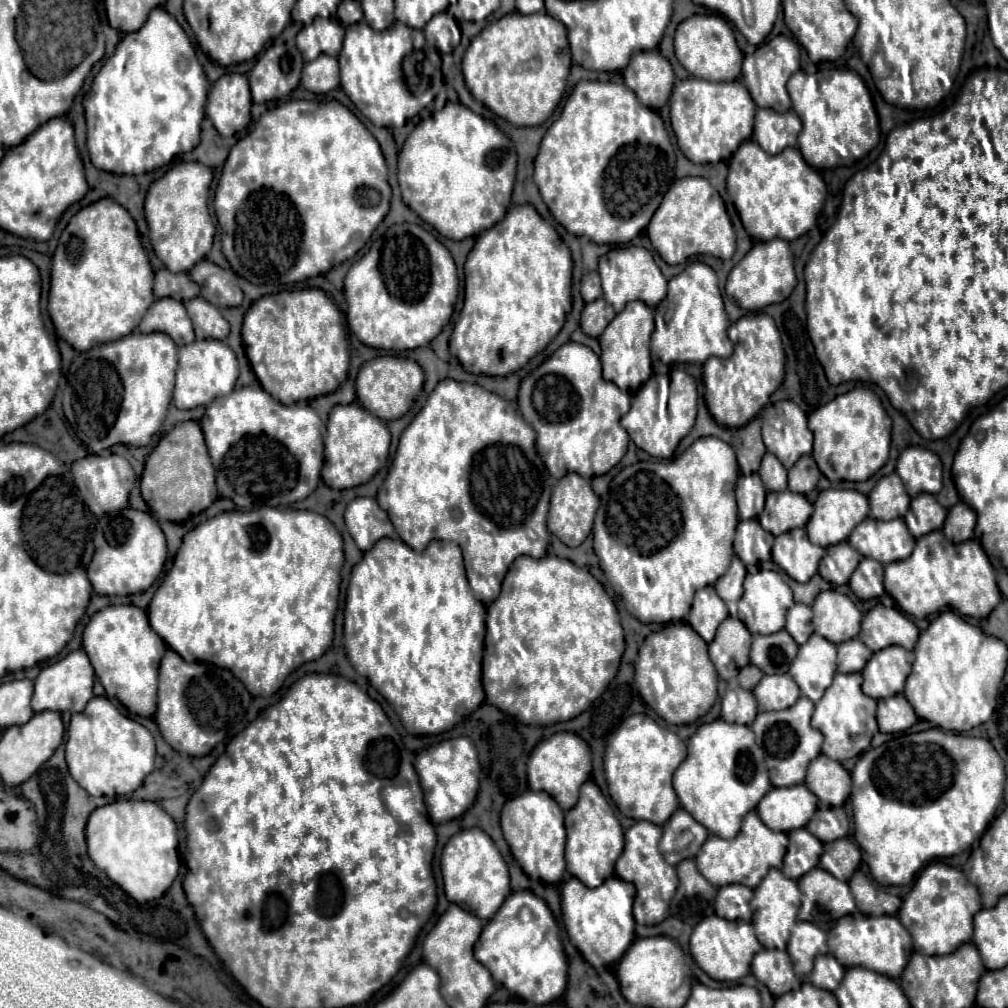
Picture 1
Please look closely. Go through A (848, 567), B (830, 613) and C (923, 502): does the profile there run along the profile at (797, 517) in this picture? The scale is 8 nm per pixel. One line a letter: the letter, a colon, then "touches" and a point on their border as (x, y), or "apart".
A: apart
B: apart
C: apart

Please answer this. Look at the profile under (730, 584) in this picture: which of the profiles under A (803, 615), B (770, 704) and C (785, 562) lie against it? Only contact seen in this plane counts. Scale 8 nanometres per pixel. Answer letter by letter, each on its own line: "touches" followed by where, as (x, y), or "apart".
A: apart
B: apart
C: apart

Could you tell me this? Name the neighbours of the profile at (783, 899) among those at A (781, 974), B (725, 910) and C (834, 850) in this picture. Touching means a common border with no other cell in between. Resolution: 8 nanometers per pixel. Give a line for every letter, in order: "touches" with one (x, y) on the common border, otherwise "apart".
A: touches (774, 948)
B: touches (750, 906)
C: apart

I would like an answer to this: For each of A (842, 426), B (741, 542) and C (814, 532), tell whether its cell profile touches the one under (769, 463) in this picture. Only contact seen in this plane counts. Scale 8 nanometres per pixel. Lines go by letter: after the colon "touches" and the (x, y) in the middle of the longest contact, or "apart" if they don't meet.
A: apart
B: apart
C: apart

